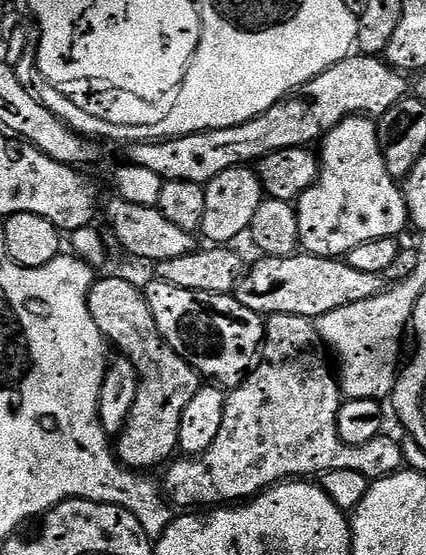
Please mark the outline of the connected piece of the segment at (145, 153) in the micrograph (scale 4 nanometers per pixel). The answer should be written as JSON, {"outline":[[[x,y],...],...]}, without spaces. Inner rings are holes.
{"outline":[[[351,54],[346,56],[336,66],[321,72],[316,78],[312,78],[306,84],[302,84],[289,96],[285,96],[280,102],[273,104],[264,114],[252,118],[243,124],[228,126],[220,130],[208,130],[197,132],[187,136],[169,136],[167,140],[140,140],[125,145],[126,156],[131,165],[136,168],[143,168],[152,174],[156,174],[164,182],[168,180],[179,180],[180,182],[196,182],[203,186],[210,183],[216,174],[224,174],[224,170],[241,168],[261,162],[268,154],[276,150],[288,150],[289,148],[304,148],[321,141],[323,136],[340,126],[344,118],[349,116],[369,116],[381,118],[396,102],[400,102],[408,94],[408,80],[403,73],[392,65],[387,64],[385,59],[377,56],[363,56]]]}

